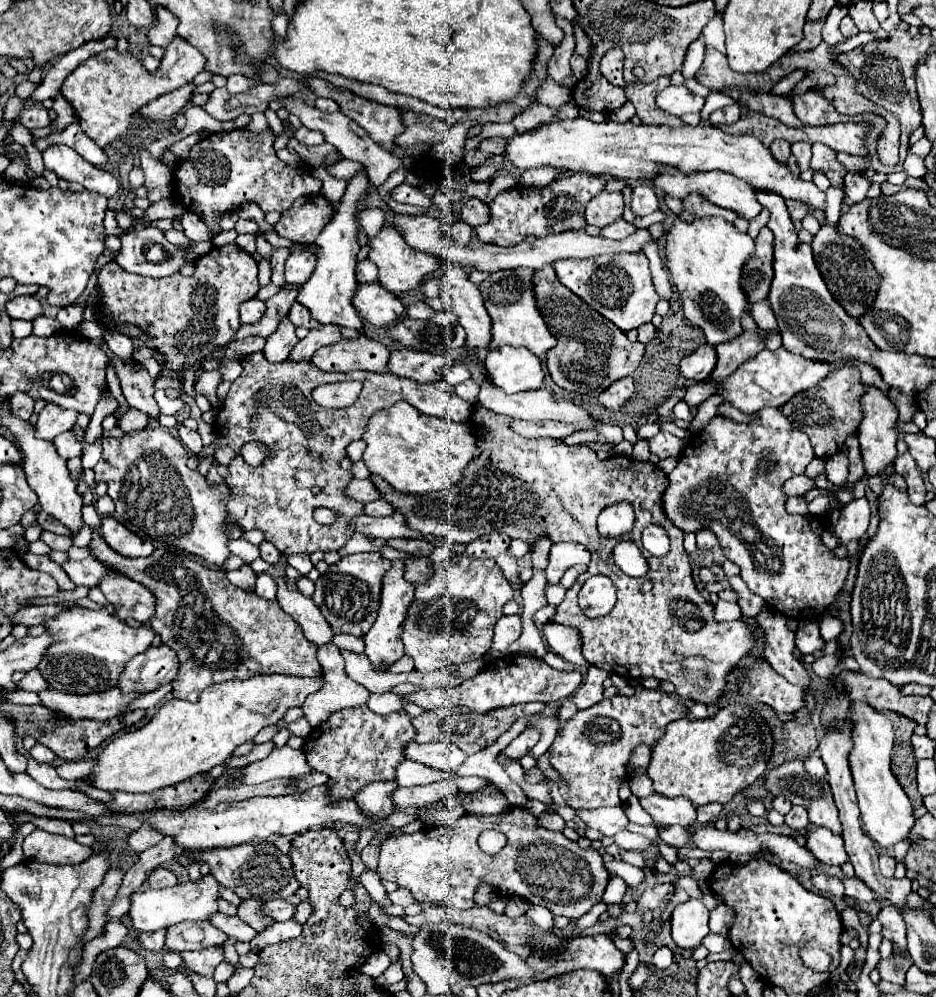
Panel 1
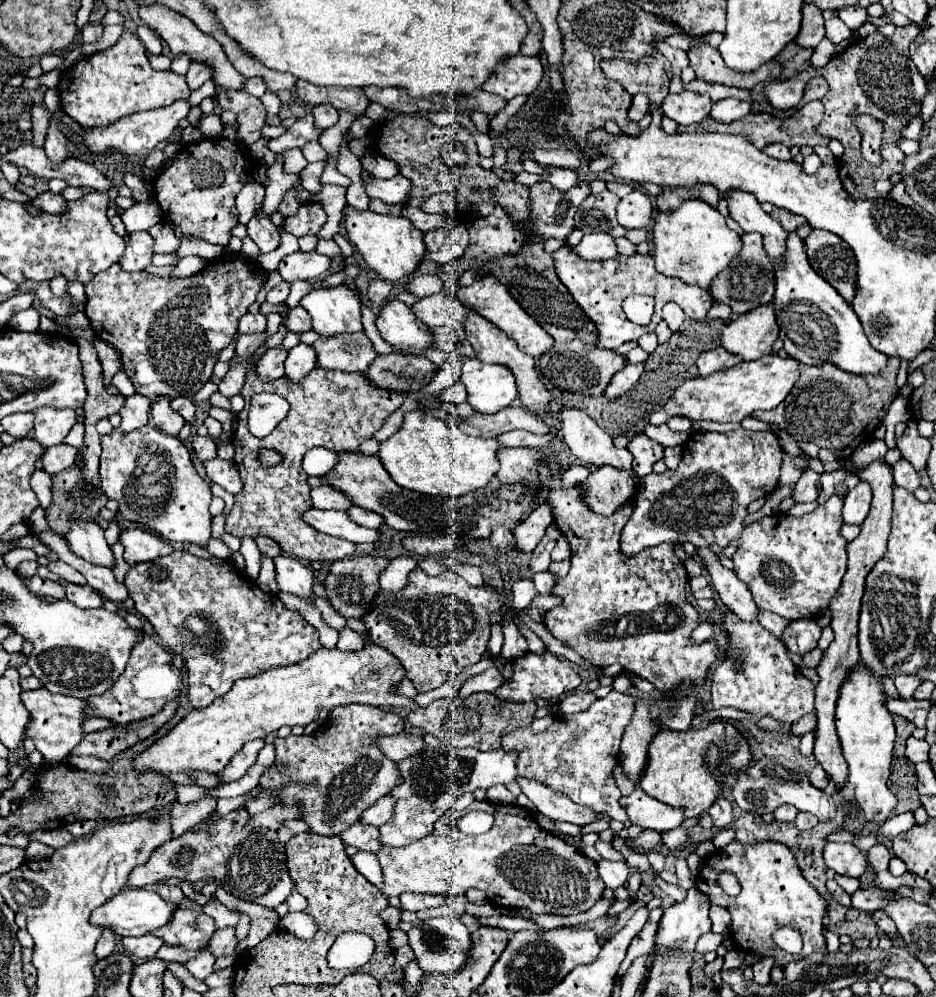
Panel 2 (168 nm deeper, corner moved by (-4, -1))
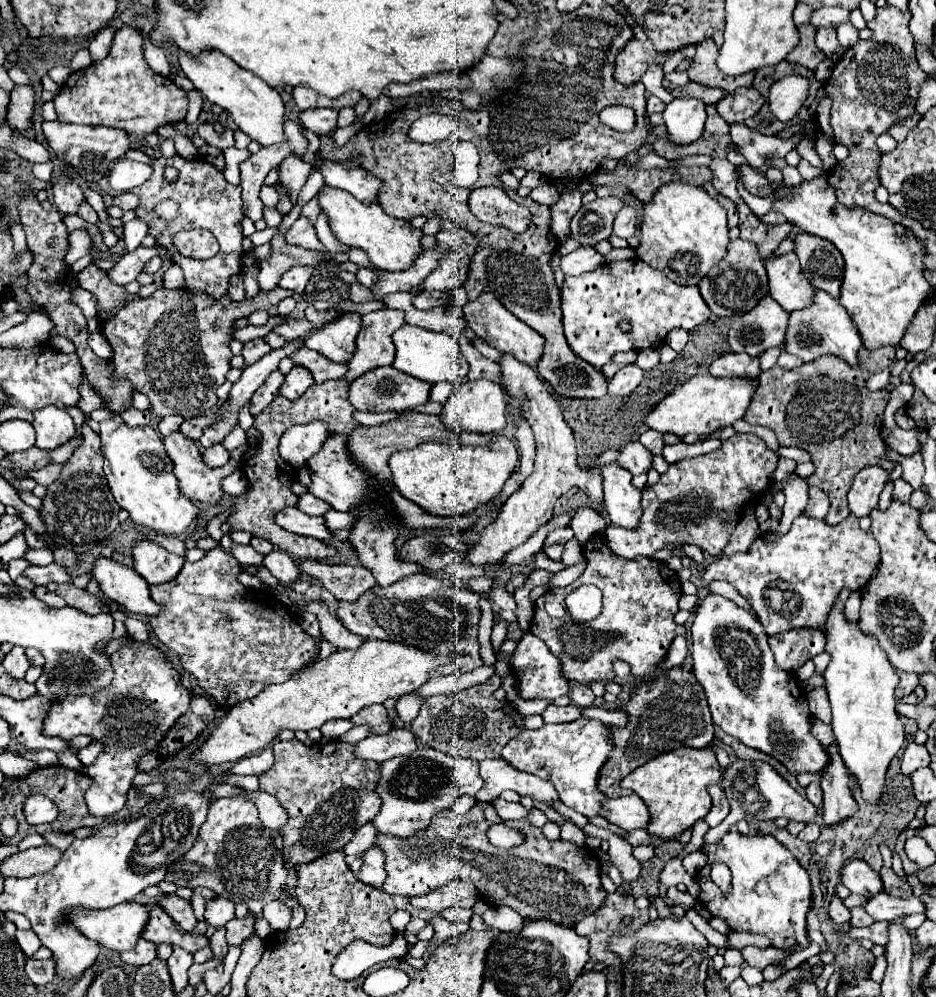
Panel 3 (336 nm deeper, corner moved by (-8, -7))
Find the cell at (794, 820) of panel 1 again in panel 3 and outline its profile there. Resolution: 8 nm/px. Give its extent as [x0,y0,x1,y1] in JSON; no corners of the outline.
[799,821,821,843]

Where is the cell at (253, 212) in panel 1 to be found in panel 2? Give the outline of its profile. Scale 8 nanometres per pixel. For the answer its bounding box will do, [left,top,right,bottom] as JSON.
[237,181,265,225]

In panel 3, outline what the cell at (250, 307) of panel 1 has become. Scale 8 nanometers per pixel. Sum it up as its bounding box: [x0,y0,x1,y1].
[243,339,271,365]

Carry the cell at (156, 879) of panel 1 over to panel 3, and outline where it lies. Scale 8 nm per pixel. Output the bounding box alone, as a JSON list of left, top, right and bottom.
[159,895,197,931]

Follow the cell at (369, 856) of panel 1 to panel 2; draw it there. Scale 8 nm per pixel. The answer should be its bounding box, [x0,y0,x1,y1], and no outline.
[379,747,517,845]

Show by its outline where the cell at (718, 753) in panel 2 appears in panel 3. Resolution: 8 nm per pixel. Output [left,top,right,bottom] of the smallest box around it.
[621,747,721,841]

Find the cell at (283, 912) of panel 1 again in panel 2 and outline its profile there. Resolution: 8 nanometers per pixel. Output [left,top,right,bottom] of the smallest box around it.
[215,887,279,953]

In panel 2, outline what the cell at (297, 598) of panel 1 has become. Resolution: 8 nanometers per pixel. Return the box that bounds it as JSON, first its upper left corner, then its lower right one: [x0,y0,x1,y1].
[275,555,313,601]

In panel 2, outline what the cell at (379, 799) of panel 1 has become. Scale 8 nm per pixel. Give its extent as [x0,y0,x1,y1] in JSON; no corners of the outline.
[339,819,381,853]

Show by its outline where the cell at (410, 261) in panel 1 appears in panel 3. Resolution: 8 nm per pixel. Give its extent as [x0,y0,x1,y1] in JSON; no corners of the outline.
[317,185,423,271]

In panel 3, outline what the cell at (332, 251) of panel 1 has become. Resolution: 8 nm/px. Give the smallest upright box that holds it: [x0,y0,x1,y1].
[305,313,361,363]

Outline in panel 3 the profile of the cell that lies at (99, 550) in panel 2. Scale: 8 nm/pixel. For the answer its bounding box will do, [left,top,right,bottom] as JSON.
[93,557,161,617]

